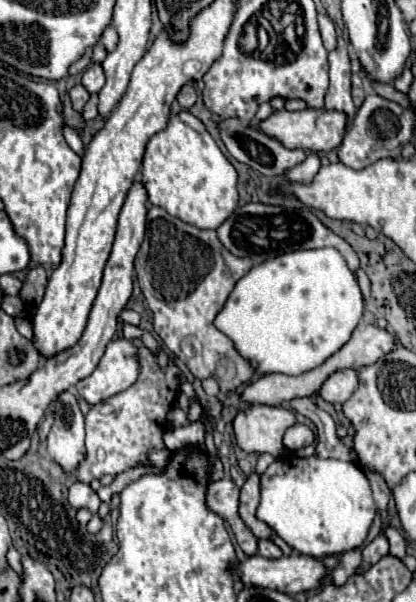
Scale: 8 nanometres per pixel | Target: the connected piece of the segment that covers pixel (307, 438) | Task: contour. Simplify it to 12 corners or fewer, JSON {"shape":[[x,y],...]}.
{"shape":[[308,426],[286,430],[282,444],[288,452],[314,444]]}

